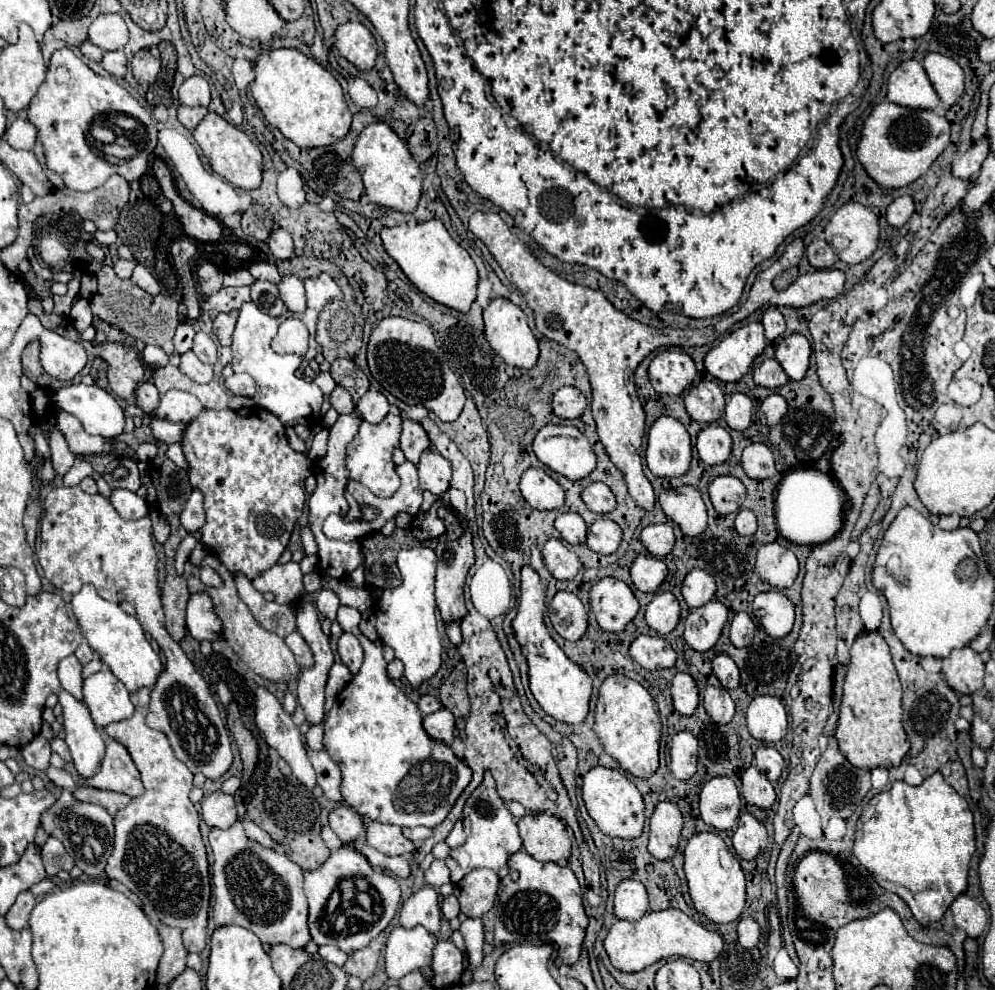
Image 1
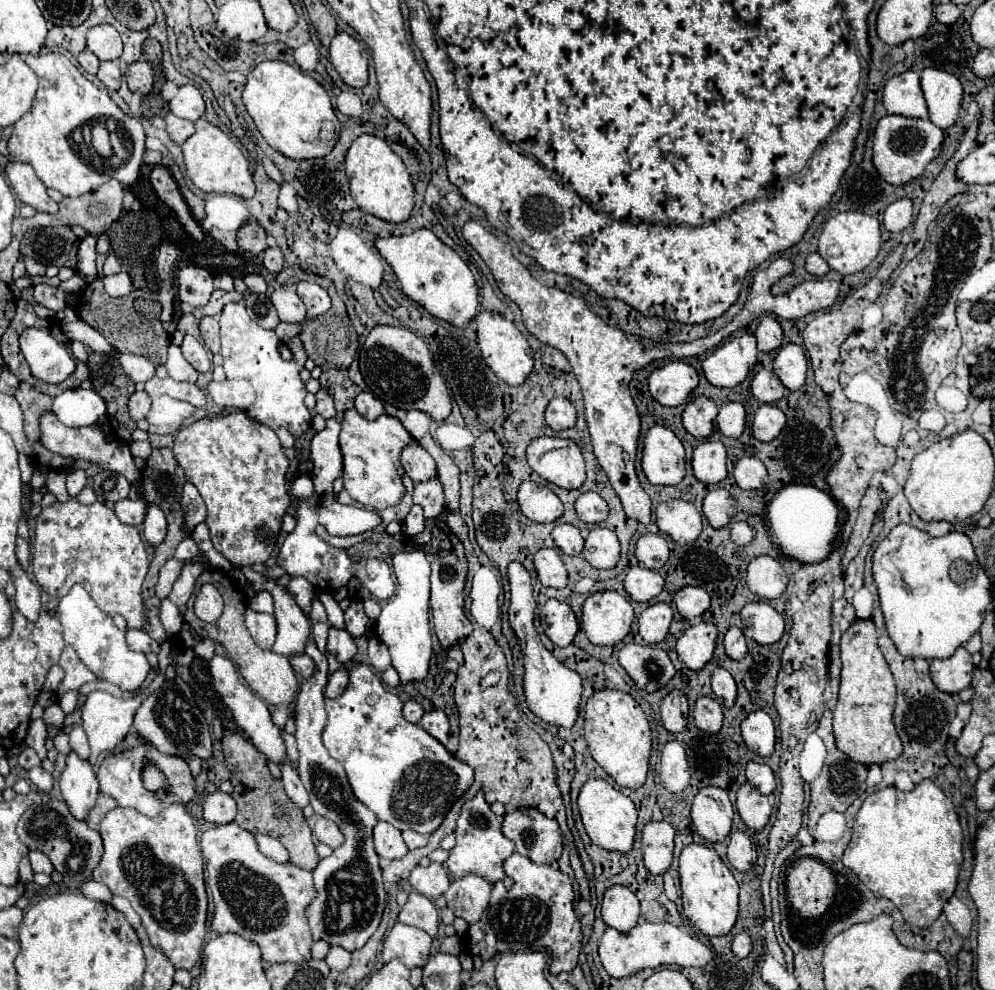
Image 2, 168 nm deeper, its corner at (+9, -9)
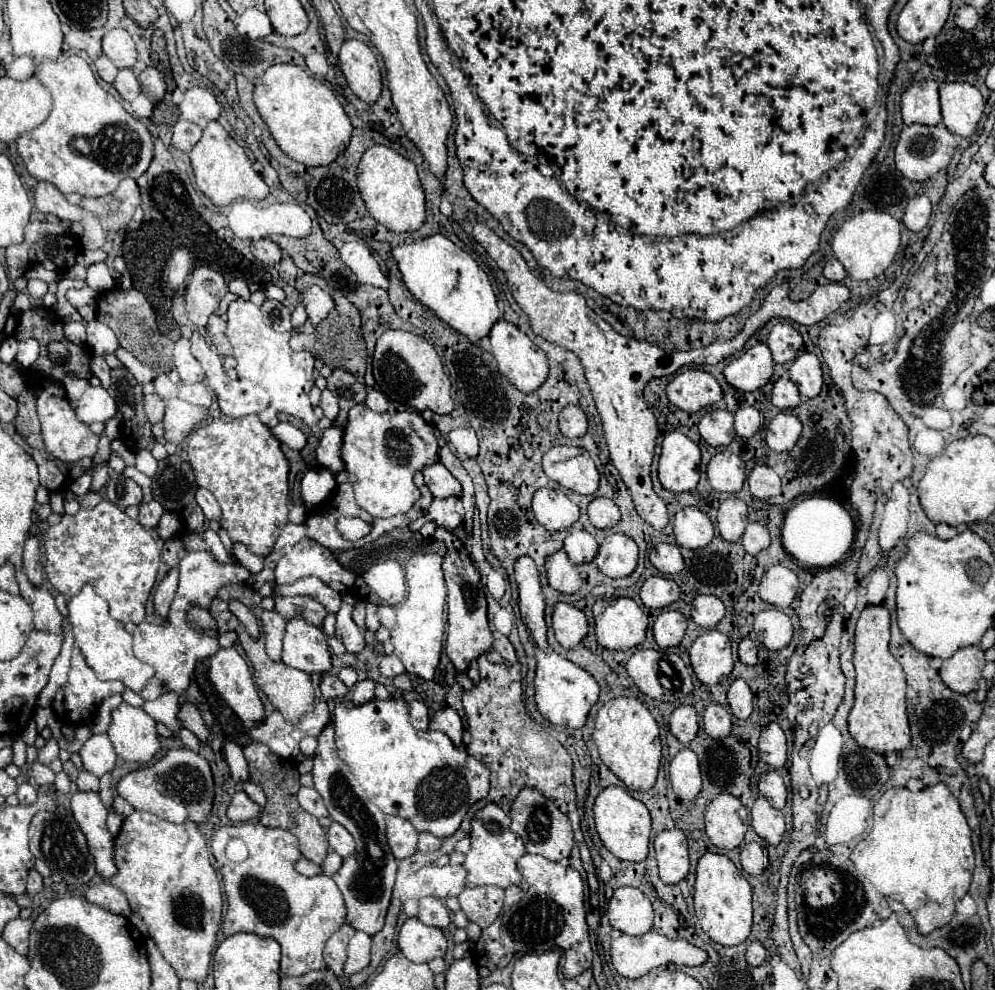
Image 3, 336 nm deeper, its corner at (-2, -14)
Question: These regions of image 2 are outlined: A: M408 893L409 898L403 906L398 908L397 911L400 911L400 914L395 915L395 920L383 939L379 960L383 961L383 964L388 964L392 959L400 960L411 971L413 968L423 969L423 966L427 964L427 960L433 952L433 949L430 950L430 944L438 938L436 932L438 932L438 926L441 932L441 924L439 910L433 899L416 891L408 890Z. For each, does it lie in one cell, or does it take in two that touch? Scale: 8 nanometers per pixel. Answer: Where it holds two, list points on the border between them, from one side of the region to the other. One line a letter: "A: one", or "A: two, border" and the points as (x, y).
A: two, border (395, 920), (419, 927), (434, 939)

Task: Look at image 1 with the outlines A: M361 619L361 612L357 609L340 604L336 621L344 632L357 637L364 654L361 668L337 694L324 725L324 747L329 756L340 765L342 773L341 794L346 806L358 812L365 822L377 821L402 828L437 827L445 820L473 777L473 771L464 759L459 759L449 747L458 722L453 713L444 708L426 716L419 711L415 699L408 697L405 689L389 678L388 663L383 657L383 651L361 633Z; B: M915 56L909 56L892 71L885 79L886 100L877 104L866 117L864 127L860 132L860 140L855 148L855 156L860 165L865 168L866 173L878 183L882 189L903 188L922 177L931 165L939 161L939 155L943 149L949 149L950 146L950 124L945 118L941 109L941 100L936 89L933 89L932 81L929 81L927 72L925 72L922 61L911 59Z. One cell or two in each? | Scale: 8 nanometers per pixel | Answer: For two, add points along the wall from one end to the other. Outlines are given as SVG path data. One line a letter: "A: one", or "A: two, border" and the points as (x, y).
A: two, border (424, 716), (422, 718), (424, 730), (434, 739), (448, 744)
B: two, border (886, 100), (888, 99), (911, 108), (938, 110)

